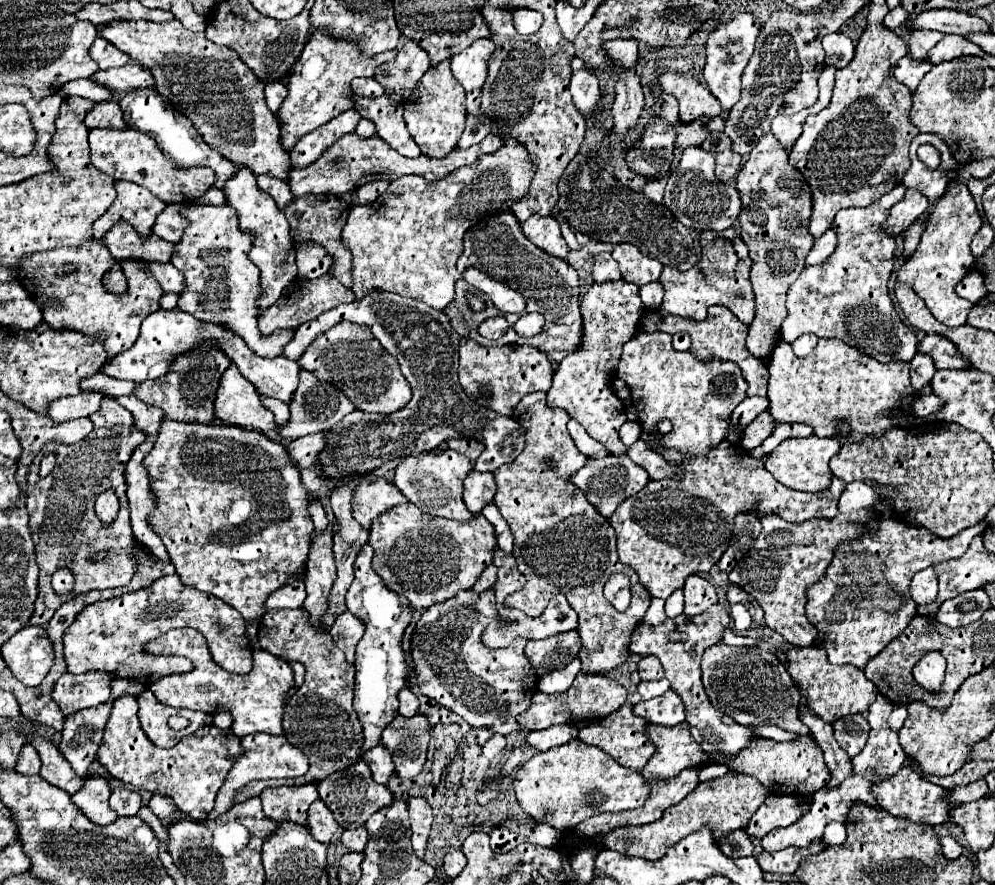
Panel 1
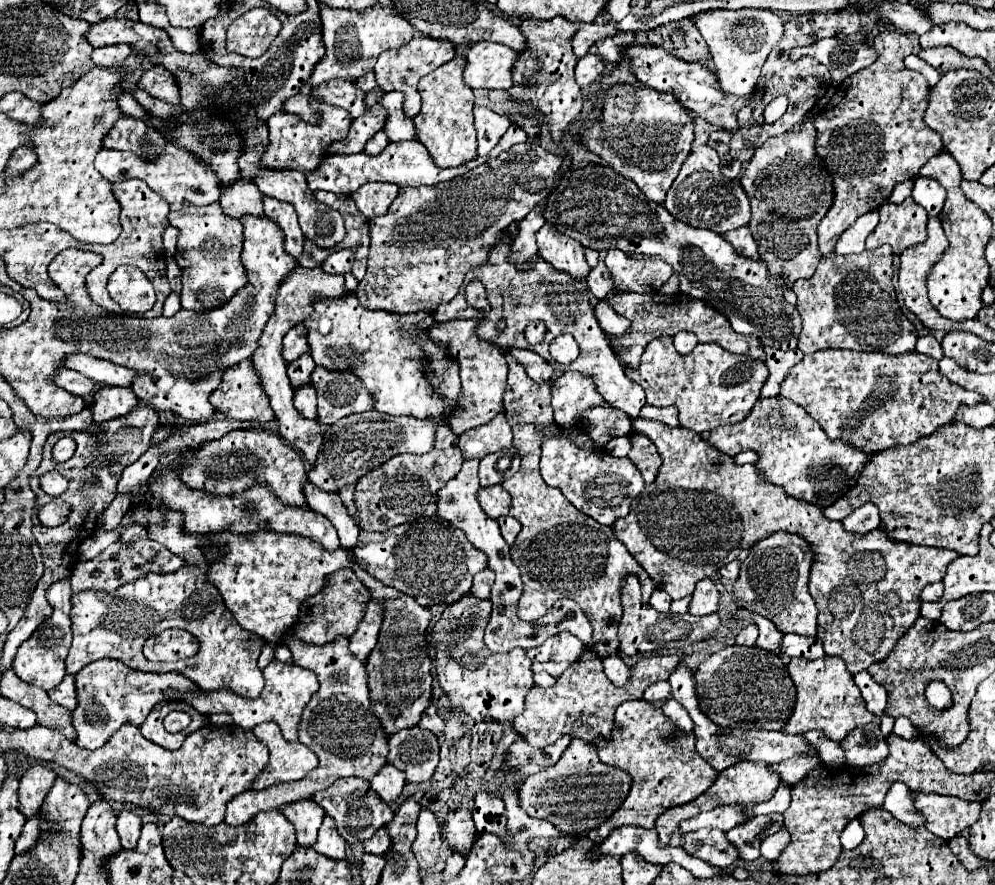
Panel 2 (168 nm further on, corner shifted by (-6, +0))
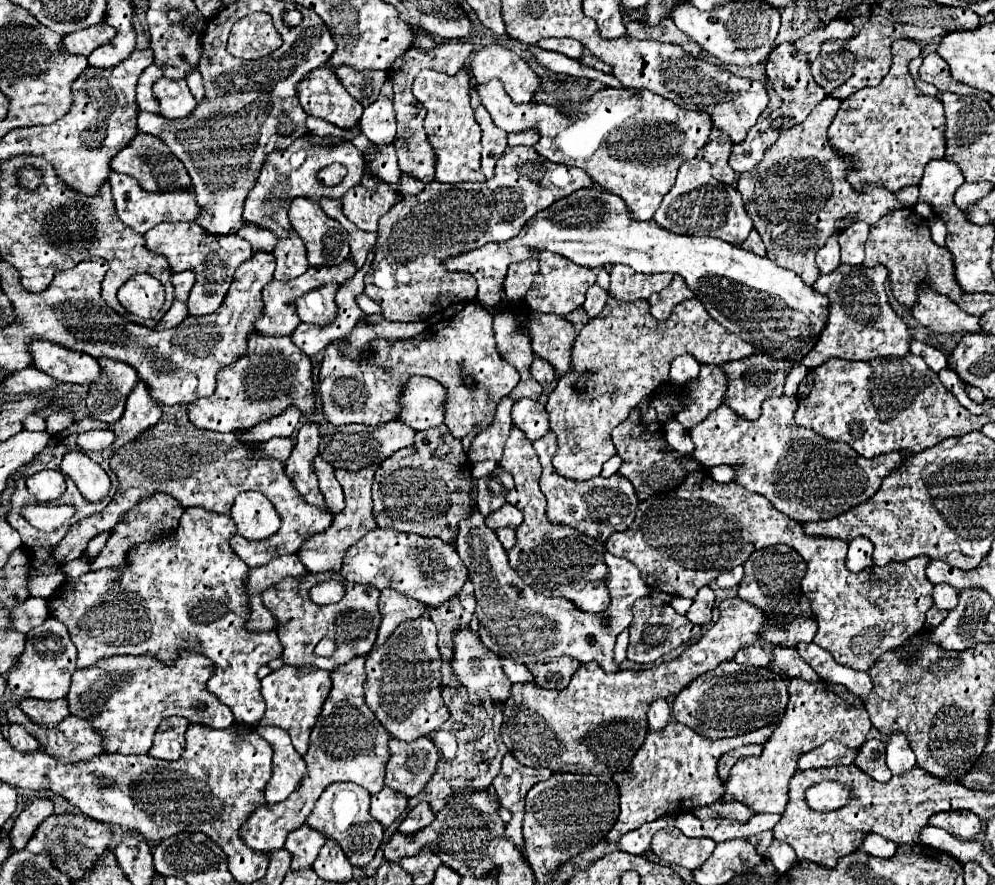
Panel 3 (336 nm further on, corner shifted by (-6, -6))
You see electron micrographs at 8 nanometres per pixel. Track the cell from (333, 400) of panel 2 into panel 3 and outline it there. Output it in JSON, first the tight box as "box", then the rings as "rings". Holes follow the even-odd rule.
{"box":[319,303,519,439],"rings":[[[469,303],[455,317],[427,327],[427,331],[415,339],[401,339],[395,343],[389,339],[377,339],[371,343],[371,359],[367,359],[367,363],[339,355],[339,341],[331,343],[325,349],[319,371],[319,391],[327,421],[333,425],[361,423],[369,427],[395,421],[399,413],[399,391],[403,391],[403,379],[407,379],[407,375],[421,375],[447,387],[445,425],[455,437],[461,439],[471,429],[483,431],[483,427],[493,421],[497,403],[519,383],[517,369],[503,361],[495,347],[491,325],[493,317],[481,305]],[[459,371],[473,375],[473,389],[463,385]]]}

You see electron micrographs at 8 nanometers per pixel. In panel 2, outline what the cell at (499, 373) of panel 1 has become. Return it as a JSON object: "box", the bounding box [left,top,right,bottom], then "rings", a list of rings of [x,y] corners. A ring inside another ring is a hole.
{"box":[505,349,555,383],"rings":[[[507,349],[505,355],[515,357],[525,367],[525,371],[529,373],[529,377],[535,383],[549,383],[551,381],[555,369],[541,355],[537,355],[533,351],[527,351],[527,349]]]}

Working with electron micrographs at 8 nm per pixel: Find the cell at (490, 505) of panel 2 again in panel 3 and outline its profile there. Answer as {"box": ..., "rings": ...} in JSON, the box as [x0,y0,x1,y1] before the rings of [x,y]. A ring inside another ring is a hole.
{"box":[485,503,523,529],"rings":[[[505,503],[499,511],[491,513],[485,523],[487,523],[487,527],[491,527],[491,529],[499,529],[499,527],[517,529],[517,527],[523,523],[523,513],[521,513],[517,507]]]}

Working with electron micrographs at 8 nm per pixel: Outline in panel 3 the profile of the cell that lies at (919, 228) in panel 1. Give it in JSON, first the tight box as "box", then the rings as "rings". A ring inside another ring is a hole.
{"box":[911,287,979,333],"rings":[[[919,287],[919,301],[911,309],[913,317],[935,333],[979,333],[979,319],[961,311],[949,297],[935,293],[931,287]]]}

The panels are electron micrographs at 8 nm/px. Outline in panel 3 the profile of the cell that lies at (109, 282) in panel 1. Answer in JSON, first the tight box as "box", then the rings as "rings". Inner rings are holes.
{"box":[119,275,165,317],"rings":[[[133,275],[119,289],[119,303],[137,317],[155,317],[165,303],[163,285],[151,275]]]}

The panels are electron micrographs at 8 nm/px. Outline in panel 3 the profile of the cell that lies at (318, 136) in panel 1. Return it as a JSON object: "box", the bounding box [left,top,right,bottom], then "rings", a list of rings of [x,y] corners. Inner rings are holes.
{"box":[359,79,395,145],"rings":[[[387,79],[381,87],[379,99],[365,107],[359,121],[361,133],[375,145],[389,145],[395,139],[395,109],[393,109],[393,87]]]}

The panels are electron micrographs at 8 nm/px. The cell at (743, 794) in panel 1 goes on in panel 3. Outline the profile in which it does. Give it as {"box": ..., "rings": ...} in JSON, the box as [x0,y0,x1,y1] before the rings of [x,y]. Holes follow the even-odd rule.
{"box":[723,679,871,813],"rings":[[[803,679],[789,681],[789,703],[775,733],[763,747],[761,757],[743,757],[731,767],[723,799],[739,801],[757,813],[783,813],[789,799],[789,779],[797,771],[799,755],[813,751],[825,741],[841,741],[847,747],[861,747],[871,729],[863,699],[853,695],[847,687],[819,681],[807,683]]]}

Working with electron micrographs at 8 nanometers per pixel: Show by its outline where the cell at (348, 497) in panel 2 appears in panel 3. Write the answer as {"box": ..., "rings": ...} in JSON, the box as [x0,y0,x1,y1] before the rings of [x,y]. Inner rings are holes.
{"box":[299,463,379,573],"rings":[[[379,463],[375,467],[363,467],[359,471],[345,471],[345,469],[335,469],[335,477],[343,487],[347,507],[343,513],[333,517],[331,527],[327,531],[313,535],[303,547],[299,549],[299,561],[309,573],[321,573],[321,571],[341,571],[343,567],[343,557],[347,553],[347,547],[353,547],[365,533],[377,527],[375,517],[373,517],[373,503],[371,503],[371,485],[373,485],[373,475],[377,471]]]}

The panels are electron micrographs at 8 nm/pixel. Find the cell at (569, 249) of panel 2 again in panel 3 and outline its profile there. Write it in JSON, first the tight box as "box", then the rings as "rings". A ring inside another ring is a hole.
{"box":[527,251,597,315],"rings":[[[543,251],[539,257],[539,277],[533,279],[531,289],[527,291],[527,305],[533,311],[541,311],[541,313],[553,313],[553,315],[569,315],[575,309],[579,309],[585,301],[585,291],[595,283],[597,279],[597,271],[595,269],[587,269],[575,263],[569,263],[565,257]]]}

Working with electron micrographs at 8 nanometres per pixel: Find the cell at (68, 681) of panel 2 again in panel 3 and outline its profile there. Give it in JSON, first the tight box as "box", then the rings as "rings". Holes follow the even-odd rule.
{"box":[19,699,69,729],"rings":[[[25,699],[25,701],[21,701],[19,707],[33,723],[47,727],[47,729],[59,725],[69,715],[67,699],[59,699],[55,703],[47,703],[47,701],[39,701],[39,699]]]}

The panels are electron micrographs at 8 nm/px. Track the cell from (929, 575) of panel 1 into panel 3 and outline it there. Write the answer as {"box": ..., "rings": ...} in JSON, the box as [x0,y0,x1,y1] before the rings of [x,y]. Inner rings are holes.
{"box":[933,585,957,609],"rings":[[[935,585],[933,589],[933,603],[939,609],[953,609],[957,605],[957,591],[951,585]]]}

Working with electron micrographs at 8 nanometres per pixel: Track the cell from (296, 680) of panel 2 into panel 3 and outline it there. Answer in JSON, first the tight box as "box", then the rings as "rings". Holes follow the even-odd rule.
{"box":[261,665,331,753],"rings":[[[283,665],[277,671],[271,671],[265,679],[261,679],[261,695],[267,703],[265,717],[261,725],[275,725],[289,733],[293,747],[297,753],[305,753],[309,747],[309,733],[315,727],[317,715],[323,709],[323,703],[331,691],[331,673],[323,669],[299,669]]]}

